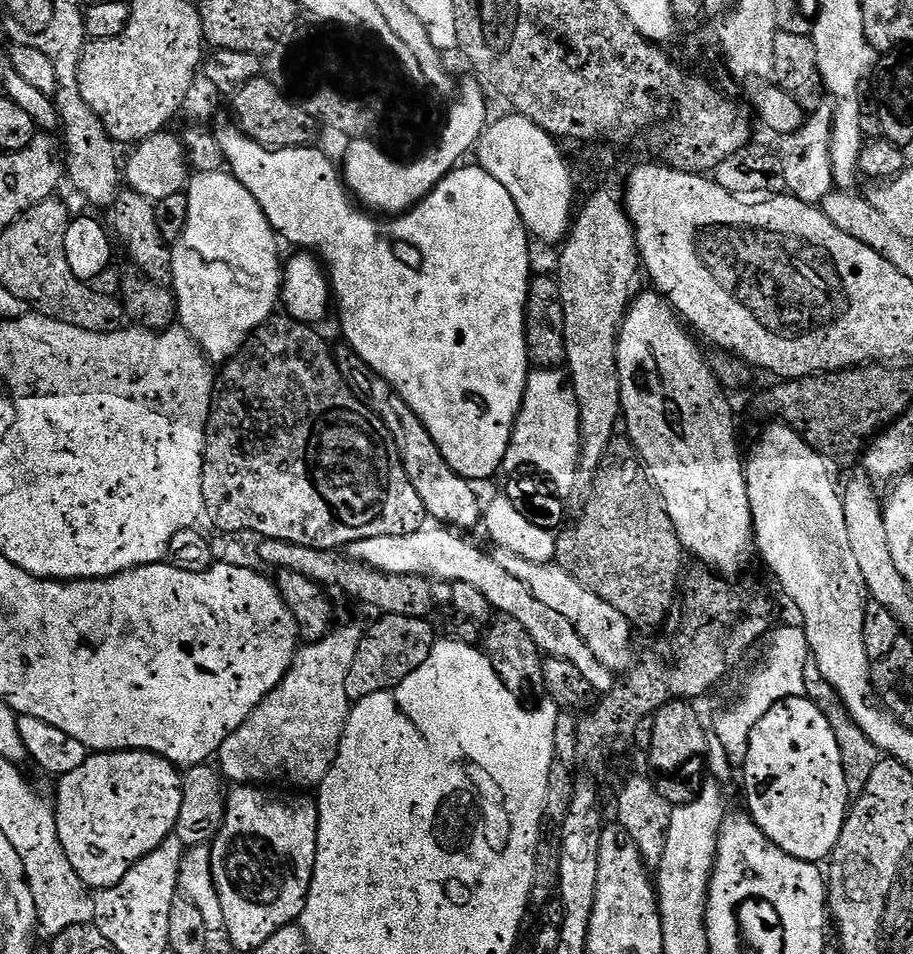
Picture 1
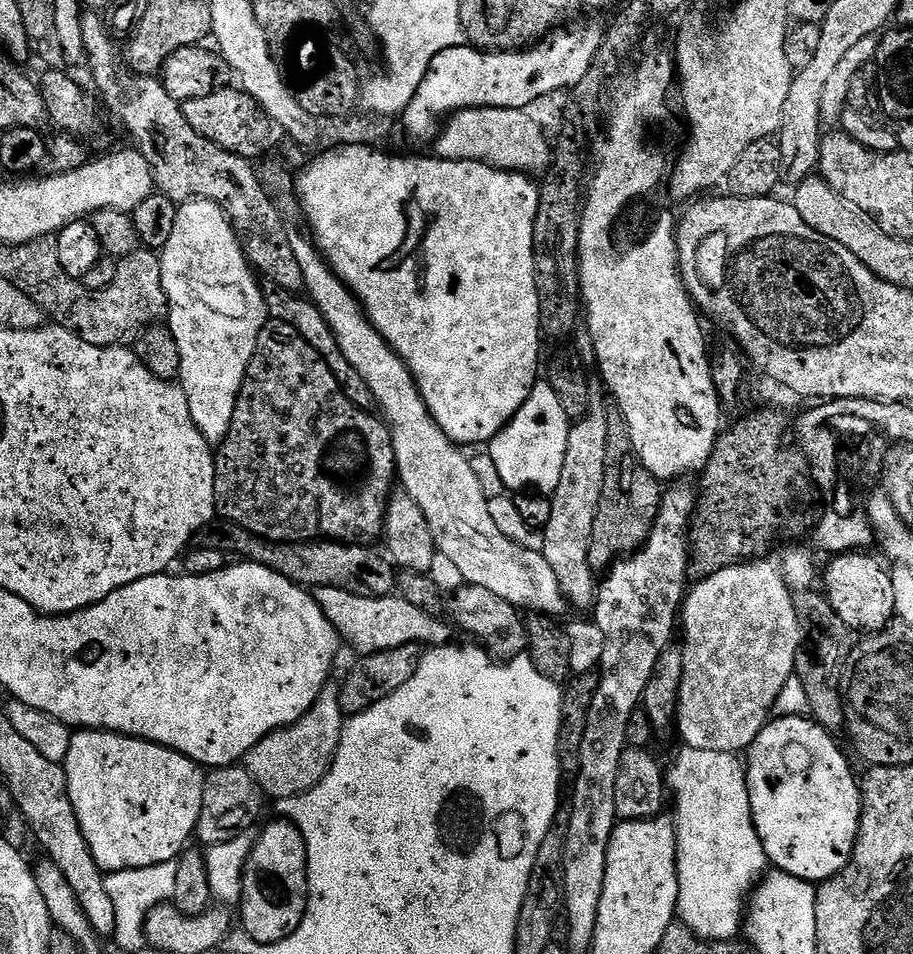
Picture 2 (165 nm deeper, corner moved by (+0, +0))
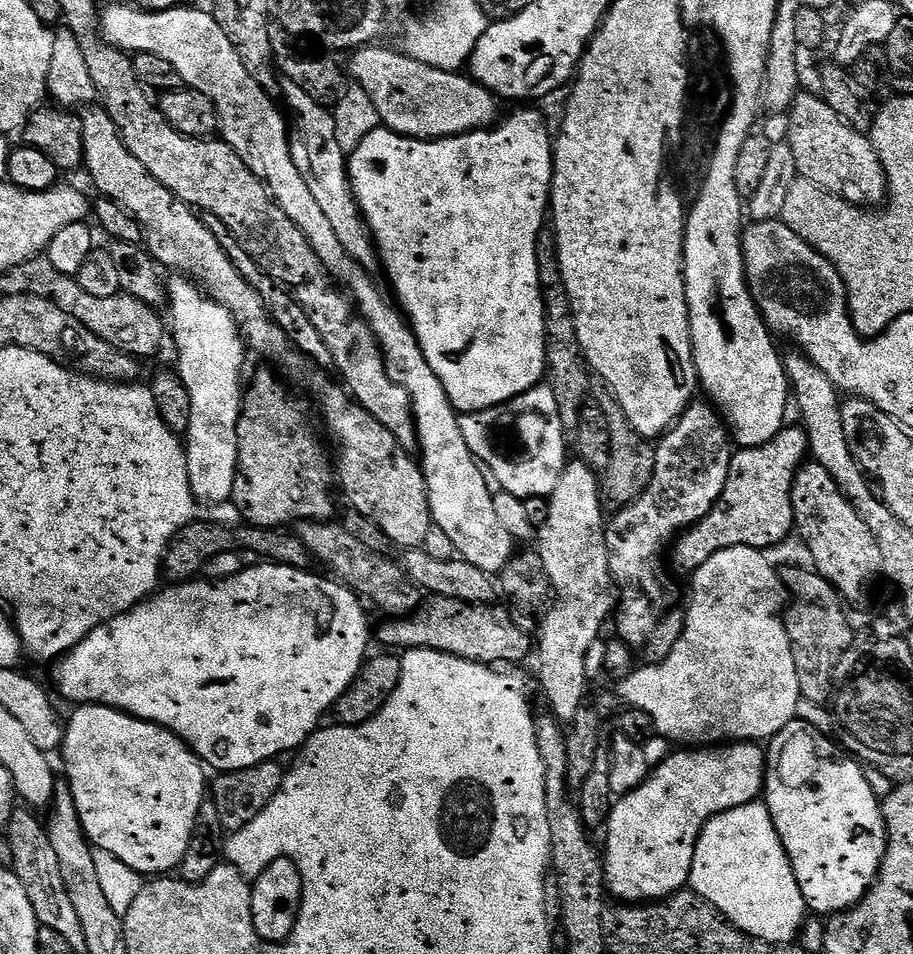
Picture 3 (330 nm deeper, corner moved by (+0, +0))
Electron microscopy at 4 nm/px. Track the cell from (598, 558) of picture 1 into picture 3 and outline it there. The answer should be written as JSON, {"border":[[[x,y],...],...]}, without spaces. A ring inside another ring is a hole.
{"border":[[[600,386],[597,392],[595,389],[594,403],[603,410],[610,426],[610,466],[606,466],[606,470],[599,477],[600,503],[609,513],[615,514],[627,504],[633,504],[646,490],[646,486],[650,486],[656,449],[649,437],[639,436],[634,426],[630,426],[619,402],[613,398],[607,387]]]}

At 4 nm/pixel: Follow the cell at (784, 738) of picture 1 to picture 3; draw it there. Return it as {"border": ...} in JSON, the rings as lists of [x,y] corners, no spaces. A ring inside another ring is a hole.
{"border":[[[794,719],[786,726],[782,726],[782,730],[778,730],[778,734],[767,741],[766,744],[762,800],[763,803],[768,805],[768,813],[776,827],[776,834],[784,847],[784,853],[787,854],[788,860],[792,864],[796,880],[799,882],[800,889],[802,890],[802,898],[804,899],[807,911],[812,914],[819,914],[824,918],[831,917],[838,912],[846,912],[849,908],[853,908],[865,896],[868,889],[872,887],[873,882],[876,881],[877,876],[880,874],[880,863],[884,861],[886,837],[884,835],[882,804],[878,796],[876,800],[875,794],[872,793],[872,784],[864,777],[863,771],[865,772],[865,769],[851,755],[841,751],[837,741],[831,735],[820,733],[814,726],[810,726],[800,719]]]}

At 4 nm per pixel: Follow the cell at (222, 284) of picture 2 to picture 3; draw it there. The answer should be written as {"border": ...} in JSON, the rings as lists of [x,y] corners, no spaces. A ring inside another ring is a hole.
{"border":[[[187,278],[172,279],[176,280],[169,279],[166,284],[166,308],[172,311],[170,336],[171,339],[172,336],[176,339],[176,352],[180,355],[178,375],[190,394],[190,426],[186,433],[190,486],[197,501],[227,505],[232,499],[232,487],[236,481],[238,466],[238,422],[242,407],[240,371],[244,368],[246,345],[240,334],[240,327],[217,300],[204,295],[203,291]]]}

